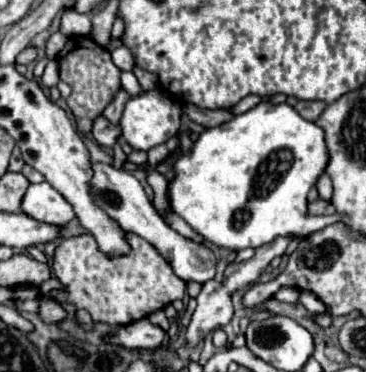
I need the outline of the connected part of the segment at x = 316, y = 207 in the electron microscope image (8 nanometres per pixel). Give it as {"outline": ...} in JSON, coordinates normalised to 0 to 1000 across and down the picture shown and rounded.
{"outline":[[[861,538],[844,548],[844,575],[915,575],[915,559],[904,554],[904,543]]]}

